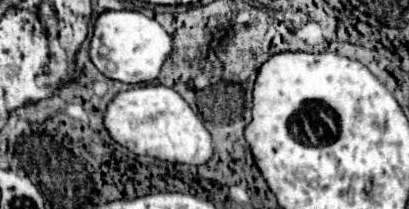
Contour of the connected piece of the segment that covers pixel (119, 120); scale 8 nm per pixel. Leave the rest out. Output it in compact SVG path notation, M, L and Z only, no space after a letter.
M146 84L118 92L106 106L104 128L118 144L140 156L180 164L204 164L212 156L212 138L208 130L182 96L168 86Z

